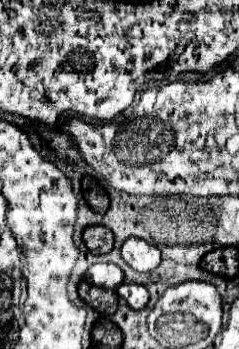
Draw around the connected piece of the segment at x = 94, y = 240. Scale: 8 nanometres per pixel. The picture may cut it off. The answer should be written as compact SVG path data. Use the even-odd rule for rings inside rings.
M90 225L84 229L84 245L88 247L90 253L94 255L102 255L112 251L112 243L114 243L114 235L110 229L102 227L102 225Z

